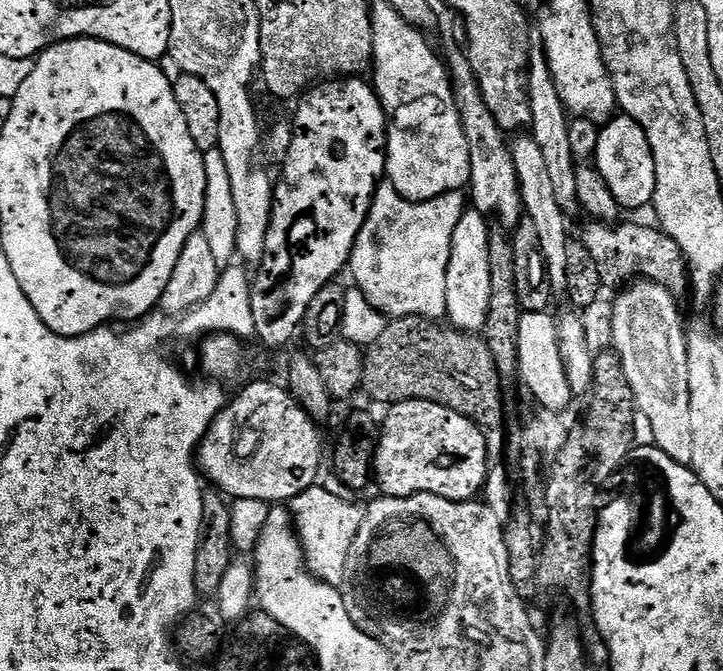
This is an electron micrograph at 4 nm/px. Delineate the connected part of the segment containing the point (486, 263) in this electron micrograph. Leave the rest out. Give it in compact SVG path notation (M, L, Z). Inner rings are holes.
M465 210L454 226L450 260L446 266L446 320L451 327L469 334L484 331L491 300L489 221L475 210Z

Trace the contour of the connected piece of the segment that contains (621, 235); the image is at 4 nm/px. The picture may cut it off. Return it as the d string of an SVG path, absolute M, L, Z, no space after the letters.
M589 221L586 223L588 225L585 226L584 230L582 233L580 233L580 239L582 240L583 244L586 246L588 251L590 251L590 258L593 259L594 261L594 266L597 267L598 271L598 278L600 280L600 283L603 287L608 287L612 288L614 286L621 287L625 281L623 282L624 279L630 278L629 280L636 280L640 279L643 281L646 281L647 283L654 283L654 284L660 284L664 286L668 291L671 292L678 292L678 290L682 289L683 287L686 288L688 284L688 279L687 279L687 264L684 262L684 255L681 252L681 248L678 246L676 242L672 238L670 238L669 235L666 235L665 232L661 231L659 227L653 226L644 226L642 224L622 224L618 226L619 224L612 225L609 223L602 223L602 222L597 222L597 221Z

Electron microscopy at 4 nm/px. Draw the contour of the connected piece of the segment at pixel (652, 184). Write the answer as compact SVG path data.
M620 114L609 119L601 128L604 129L596 140L595 170L600 173L620 206L626 209L640 208L643 204L651 205L656 189L656 171L650 144L642 126L638 126L638 122L634 122L629 116Z

